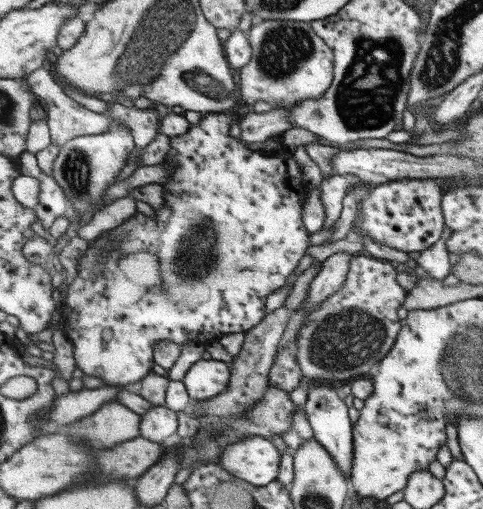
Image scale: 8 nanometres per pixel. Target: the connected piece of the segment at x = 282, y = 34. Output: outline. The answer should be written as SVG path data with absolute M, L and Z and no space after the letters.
M265 20L252 24L249 41L253 51L251 62L238 70L241 85L241 105L253 107L257 101L267 101L274 107L294 107L307 99L321 99L333 84L335 53L309 22Z

